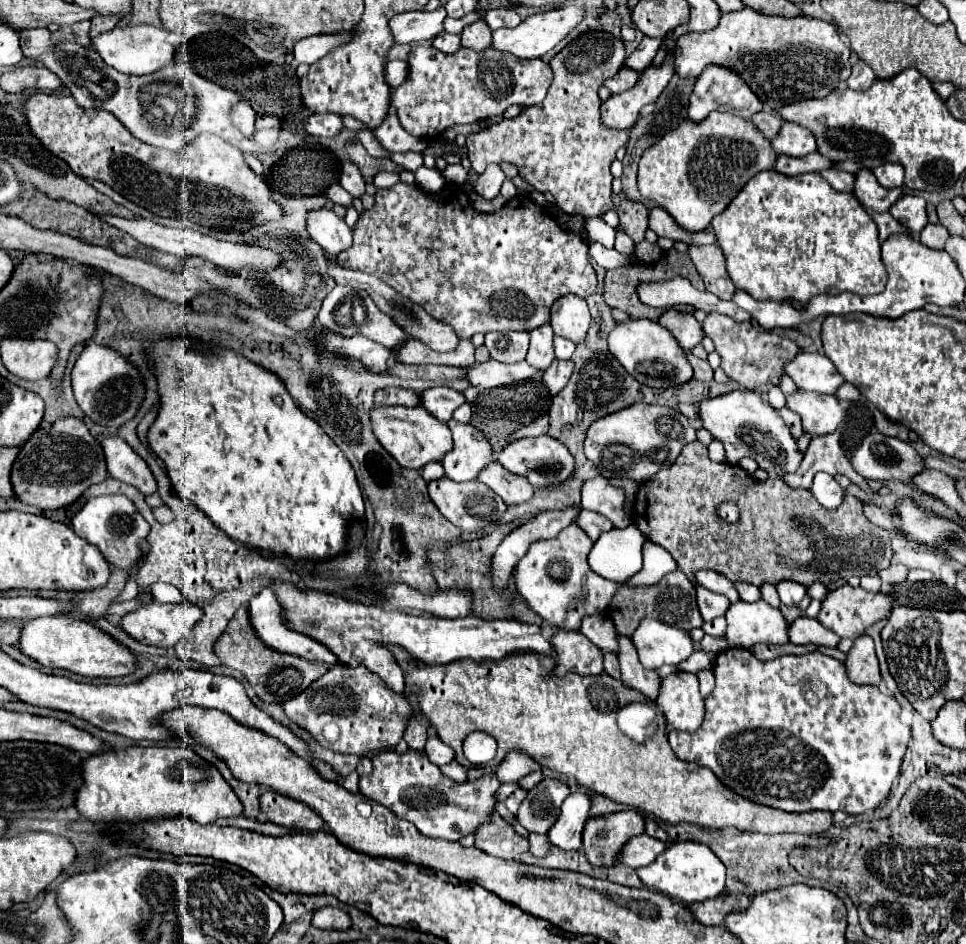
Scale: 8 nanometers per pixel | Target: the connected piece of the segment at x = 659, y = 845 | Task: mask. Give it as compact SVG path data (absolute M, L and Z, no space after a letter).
M645 833L641 837L633 837L631 841L627 841L627 845L621 849L619 861L633 869L639 869L653 863L657 855L661 855L665 849L667 849L667 843L657 841Z

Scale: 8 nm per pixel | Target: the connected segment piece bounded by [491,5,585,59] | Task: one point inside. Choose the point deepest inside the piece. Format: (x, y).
(532, 38)

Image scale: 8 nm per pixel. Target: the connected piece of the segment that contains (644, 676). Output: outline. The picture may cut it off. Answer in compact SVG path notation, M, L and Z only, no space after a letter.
M619 637L619 661L623 685L655 701L661 689L661 677L653 669L643 669L637 657L637 649L629 637Z

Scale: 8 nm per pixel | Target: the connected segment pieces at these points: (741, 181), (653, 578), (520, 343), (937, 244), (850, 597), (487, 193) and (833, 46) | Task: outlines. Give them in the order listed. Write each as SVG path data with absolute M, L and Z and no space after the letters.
M713 111L701 123L681 121L677 129L665 133L657 145L649 147L639 161L637 187L645 199L669 211L679 227L699 233L737 197L753 175L773 169L775 161L777 153L771 141L751 121Z
M647 541L642 548L643 567L639 573L635 573L626 584L629 586L651 585L657 583L663 575L667 575L669 571L677 569L675 559L671 557L671 553L667 549L663 549L661 545L655 545L651 541Z
M509 331L509 333L489 333L485 335L485 347L491 357L501 363L523 361L529 347L527 331Z
M927 225L923 231L921 231L921 243L927 245L929 249L937 249L941 251L945 247L945 241L949 237L949 231L943 227L943 225Z
M843 585L843 587L839 587L839 589L835 589L835 591L831 591L827 595L827 599L821 603L821 611L819 611L817 619L821 621L823 627L831 629L839 637L857 639L857 637L861 637L865 633L865 629L869 625L885 619L891 613L893 605L895 605L895 599L893 599L891 593L883 593L883 591L869 593L869 591L861 589L861 587Z
M489 165L489 169L485 169L485 173L481 173L477 177L477 181L471 183L469 193L479 193L483 199L491 201L499 195L501 183L505 181L505 173L501 171L499 165Z
M743 7L741 11L725 13L721 15L719 25L713 31L707 33L685 33L675 43L675 73L681 79L687 77L699 77L701 71L707 65L721 65L727 69L737 71L737 75L753 89L753 93L761 99L765 109L781 109L783 105L791 105L805 99L821 99L827 93L839 89L847 77L851 75L849 65L849 45L841 41L839 33L831 23L825 23L821 19L807 19L807 17L771 17L757 13L749 7Z

